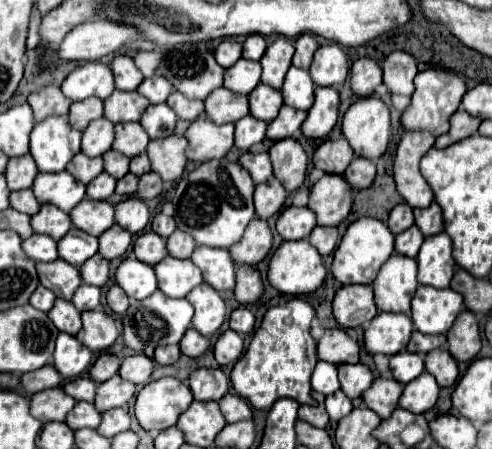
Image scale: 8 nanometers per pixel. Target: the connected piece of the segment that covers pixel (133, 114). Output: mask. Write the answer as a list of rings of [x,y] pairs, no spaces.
[[[114,90],[108,100],[104,100],[104,116],[118,122],[140,122],[140,116],[150,106],[150,102],[138,92],[122,92]]]

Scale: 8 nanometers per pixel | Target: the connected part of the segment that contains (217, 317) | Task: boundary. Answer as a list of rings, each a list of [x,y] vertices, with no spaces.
[[[206,282],[196,286],[188,296],[186,300],[194,306],[196,314],[192,318],[192,326],[204,334],[204,336],[212,336],[224,322],[226,318],[226,306],[224,306],[224,300],[220,298],[220,294],[208,286]]]

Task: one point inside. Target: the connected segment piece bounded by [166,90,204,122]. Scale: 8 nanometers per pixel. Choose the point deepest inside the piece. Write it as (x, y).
(187, 109)

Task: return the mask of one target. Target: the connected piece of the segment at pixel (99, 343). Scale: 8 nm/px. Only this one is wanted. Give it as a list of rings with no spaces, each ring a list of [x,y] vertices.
[[[90,310],[82,314],[82,330],[76,334],[76,338],[92,352],[102,352],[110,348],[118,336],[120,332],[114,318],[104,310]]]

